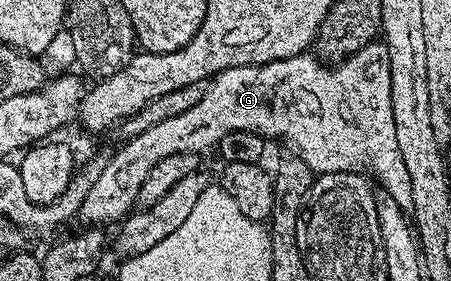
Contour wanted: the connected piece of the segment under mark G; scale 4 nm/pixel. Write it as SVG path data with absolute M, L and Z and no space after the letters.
M376 39L334 65L306 51L297 57L262 65L240 65L218 73L204 86L195 107L190 107L171 119L155 123L142 134L128 138L124 142L125 146L109 157L107 167L103 167L103 175L99 175L95 183L91 183L91 191L87 191L87 199L83 199L79 214L79 221L82 221L80 224L85 227L105 227L108 221L117 223L130 216L131 210L137 205L143 179L147 179L151 167L155 167L159 159L180 153L204 154L204 149L212 150L223 139L223 135L231 135L231 131L281 133L283 143L299 159L303 159L303 163L307 163L314 174L364 171L375 179L377 176L381 183L380 188L389 193L395 203L399 203L404 213L409 215L413 212L411 175L407 175L407 166L403 164L403 154L399 151L395 136L395 111L391 111L391 63L384 40Z

